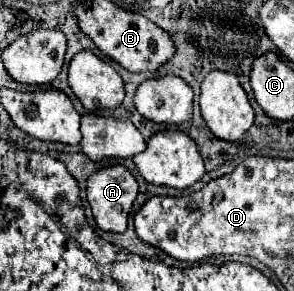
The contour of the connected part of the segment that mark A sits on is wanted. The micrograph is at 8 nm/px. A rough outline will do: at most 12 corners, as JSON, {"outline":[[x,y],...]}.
{"outline":[[124,165],[88,177],[86,197],[104,231],[126,231],[138,181]]}

